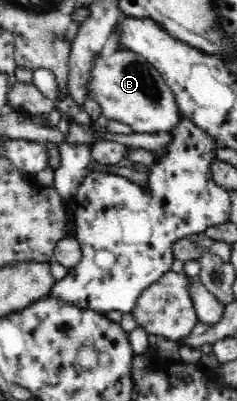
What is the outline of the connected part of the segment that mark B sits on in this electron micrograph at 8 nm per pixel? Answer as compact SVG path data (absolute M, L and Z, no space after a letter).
M115 50L110 55L100 53L87 88L108 120L130 125L135 133L171 133L184 119L164 76L144 56L130 50Z

